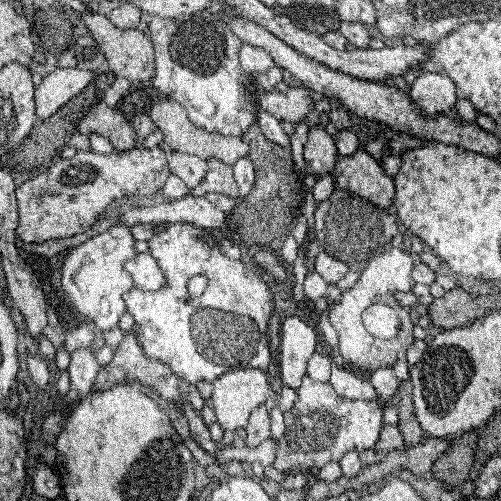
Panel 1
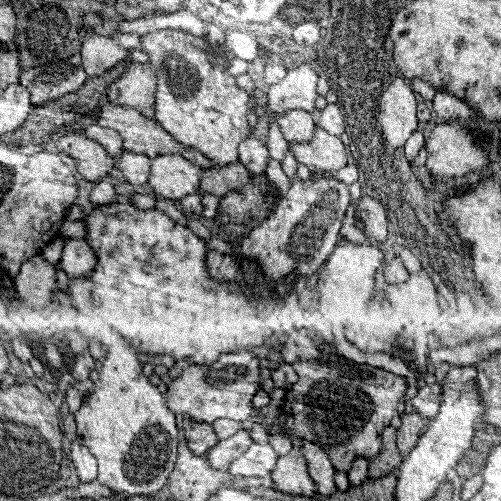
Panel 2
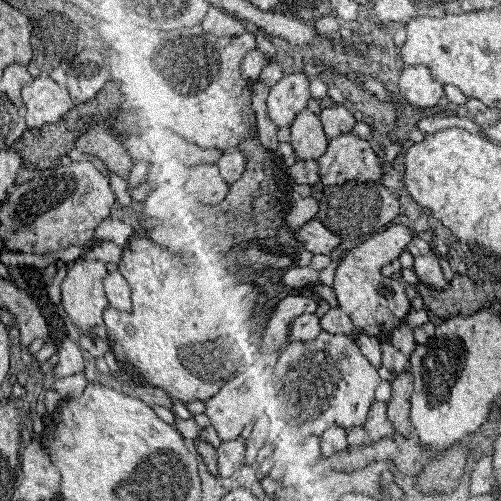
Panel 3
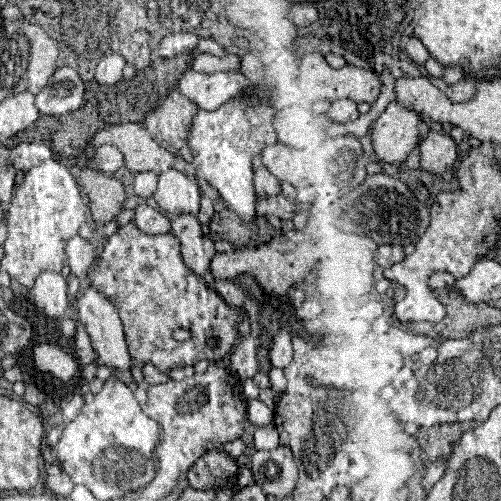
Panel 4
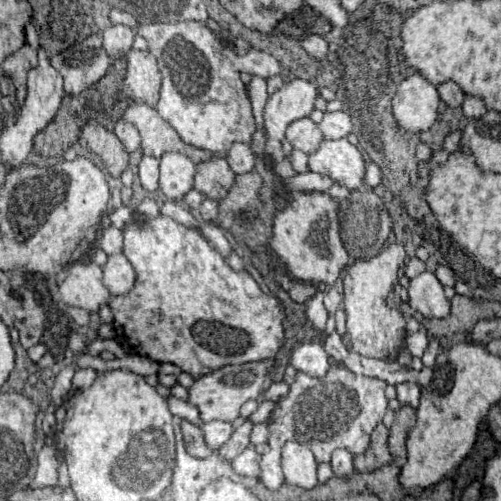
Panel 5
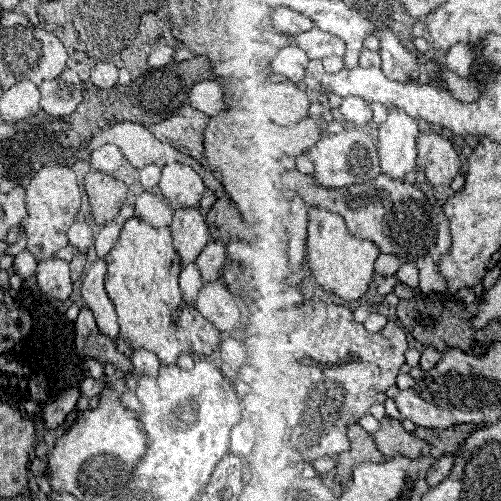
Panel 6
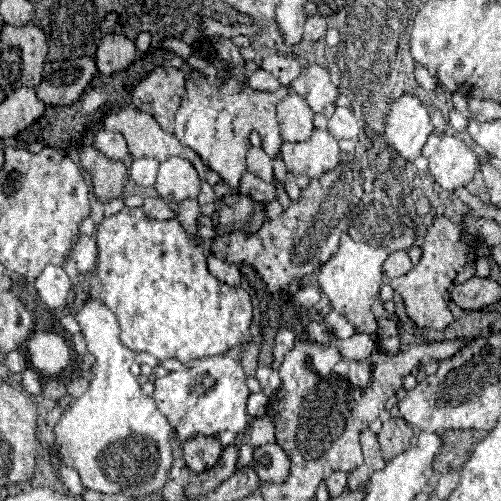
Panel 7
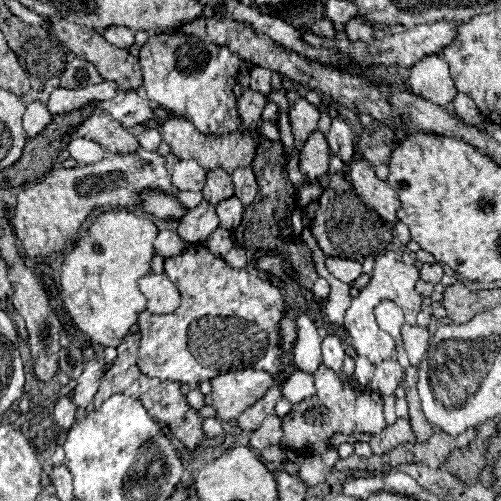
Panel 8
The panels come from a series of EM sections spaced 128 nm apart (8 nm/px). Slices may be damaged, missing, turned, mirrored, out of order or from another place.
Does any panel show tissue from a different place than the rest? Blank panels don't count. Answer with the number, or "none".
none

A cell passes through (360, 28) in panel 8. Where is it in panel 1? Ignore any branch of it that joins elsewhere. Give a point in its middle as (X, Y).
(354, 32)

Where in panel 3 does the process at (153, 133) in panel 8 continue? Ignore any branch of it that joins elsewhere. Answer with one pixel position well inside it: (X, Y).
(133, 145)

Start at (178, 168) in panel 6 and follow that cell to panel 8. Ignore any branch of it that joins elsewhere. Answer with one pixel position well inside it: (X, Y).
(188, 176)

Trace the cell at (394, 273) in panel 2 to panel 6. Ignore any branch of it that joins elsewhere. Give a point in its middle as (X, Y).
(387, 265)

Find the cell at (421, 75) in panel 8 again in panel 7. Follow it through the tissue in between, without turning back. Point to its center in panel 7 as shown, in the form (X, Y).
(409, 123)

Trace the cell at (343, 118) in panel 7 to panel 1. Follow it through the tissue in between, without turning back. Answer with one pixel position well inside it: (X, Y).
(347, 142)

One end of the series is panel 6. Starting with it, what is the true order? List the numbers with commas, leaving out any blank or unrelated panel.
6, 4, 7, 2, 5, 3, 1, 8

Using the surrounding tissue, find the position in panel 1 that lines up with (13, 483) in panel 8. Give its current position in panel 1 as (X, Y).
(6, 483)

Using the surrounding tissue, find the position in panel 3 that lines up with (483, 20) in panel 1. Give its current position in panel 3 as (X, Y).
(478, 9)

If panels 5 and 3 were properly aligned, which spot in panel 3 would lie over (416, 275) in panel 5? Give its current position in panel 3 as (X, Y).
(414, 252)

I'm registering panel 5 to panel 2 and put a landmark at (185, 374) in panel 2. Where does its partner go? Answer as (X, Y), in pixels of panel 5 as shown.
(183, 378)

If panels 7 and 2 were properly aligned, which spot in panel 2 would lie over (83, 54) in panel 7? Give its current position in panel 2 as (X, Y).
(65, 58)

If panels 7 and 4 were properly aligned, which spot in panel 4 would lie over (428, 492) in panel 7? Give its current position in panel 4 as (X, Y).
(424, 481)

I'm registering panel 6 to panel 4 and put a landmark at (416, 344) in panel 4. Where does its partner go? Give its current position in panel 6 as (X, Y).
(419, 350)

